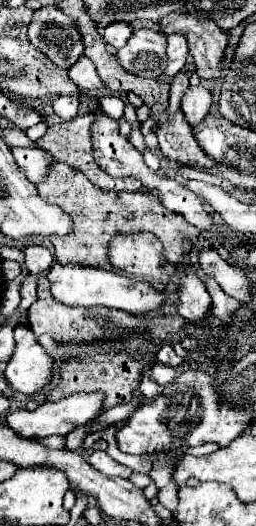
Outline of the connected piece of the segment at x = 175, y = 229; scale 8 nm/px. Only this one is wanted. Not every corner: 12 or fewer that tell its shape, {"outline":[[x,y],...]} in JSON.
{"outline":[[53,163],[43,199],[75,229],[51,237],[59,263],[109,261],[109,241],[153,233],[183,269],[201,231],[151,193],[105,193]]}

